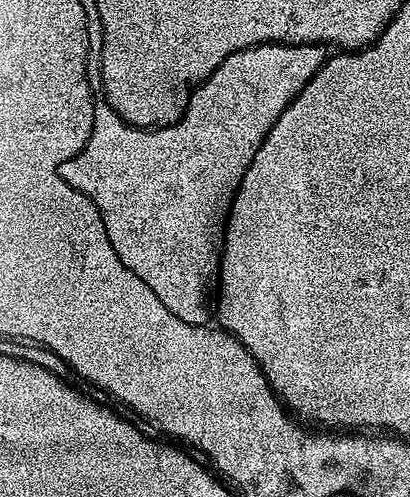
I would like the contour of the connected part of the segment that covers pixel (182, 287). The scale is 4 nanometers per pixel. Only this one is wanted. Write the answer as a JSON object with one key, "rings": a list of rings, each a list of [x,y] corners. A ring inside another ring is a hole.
{"rings":[[[263,44],[236,50],[210,76],[207,89],[195,97],[195,105],[191,105],[191,113],[187,114],[187,121],[183,121],[179,129],[149,135],[149,157],[133,153],[141,139],[139,129],[113,130],[107,123],[101,127],[101,146],[95,147],[95,155],[97,151],[105,151],[105,159],[137,161],[137,167],[109,171],[109,181],[105,181],[109,187],[87,189],[85,192],[101,207],[104,215],[102,225],[109,228],[114,249],[119,251],[127,265],[131,265],[131,269],[139,269],[139,273],[155,285],[155,293],[159,293],[175,313],[183,313],[187,321],[210,322],[217,305],[219,258],[223,252],[225,229],[217,218],[207,217],[207,209],[220,209],[223,215],[230,214],[235,192],[253,163],[253,155],[257,155],[277,119],[326,58],[326,48],[320,45]],[[283,55],[289,55],[289,71],[283,71]]]}

